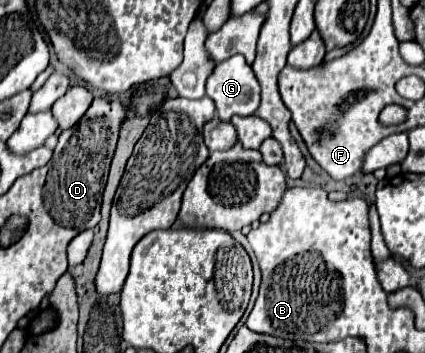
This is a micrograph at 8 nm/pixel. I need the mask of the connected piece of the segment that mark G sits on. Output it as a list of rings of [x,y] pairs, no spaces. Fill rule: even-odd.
[[[241,54],[217,64],[207,80],[207,96],[215,102],[217,116],[223,122],[229,122],[231,116],[253,116],[257,112],[259,84]]]

